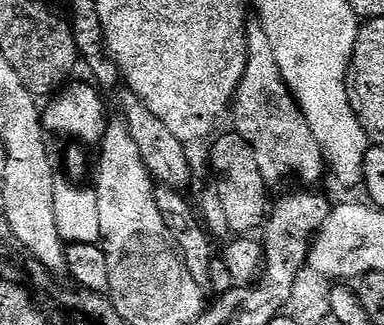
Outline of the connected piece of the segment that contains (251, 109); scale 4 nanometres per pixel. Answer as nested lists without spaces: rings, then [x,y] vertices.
[[[251,23],[247,26],[247,73],[241,79],[239,90],[235,93],[233,102],[233,114],[235,113],[234,132],[241,135],[241,139],[245,139],[245,143],[249,143],[249,147],[253,147],[253,156],[257,158],[257,167],[261,167],[261,179],[267,182],[268,186],[275,187],[278,181],[283,181],[286,177],[296,177],[299,181],[304,181],[304,186],[315,187],[319,180],[322,179],[323,173],[325,177],[325,162],[323,159],[323,149],[317,143],[317,139],[313,139],[313,131],[309,131],[309,123],[303,118],[303,113],[299,110],[299,105],[291,95],[291,90],[287,88],[287,84],[283,82],[283,76],[279,73],[277,67],[277,59],[273,55],[273,47],[269,43],[269,35],[265,35],[263,26],[258,23]]]

